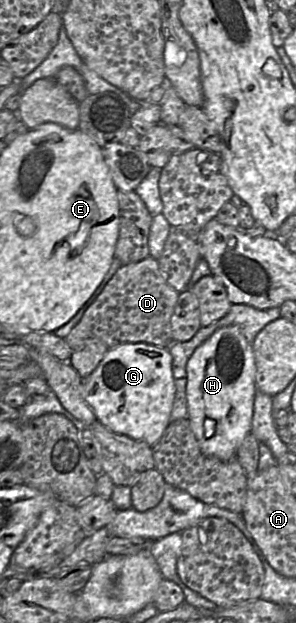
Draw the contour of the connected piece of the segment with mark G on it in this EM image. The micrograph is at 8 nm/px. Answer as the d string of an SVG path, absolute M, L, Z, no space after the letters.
M139 342L108 348L96 369L82 379L82 385L88 407L103 426L152 447L170 424L174 381L169 350Z

